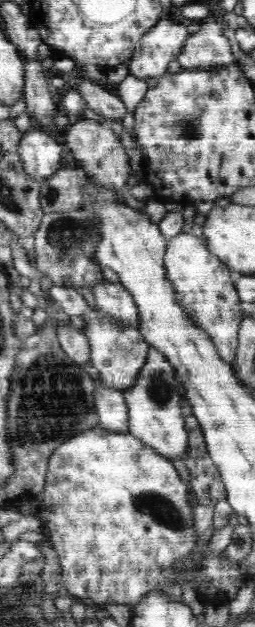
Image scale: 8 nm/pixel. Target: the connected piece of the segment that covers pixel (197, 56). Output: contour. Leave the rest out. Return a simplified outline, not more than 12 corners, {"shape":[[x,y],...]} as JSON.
{"shape":[[213,17],[185,42],[178,61],[198,70],[235,63]]}

